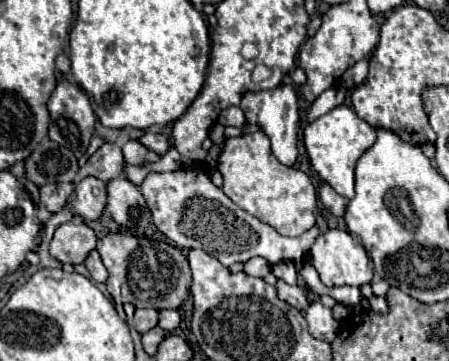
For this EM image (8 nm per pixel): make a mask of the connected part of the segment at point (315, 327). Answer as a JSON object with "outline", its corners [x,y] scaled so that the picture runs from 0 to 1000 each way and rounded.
{"outline":[[[697,837],[684,853],[679,881],[684,881],[684,898],[688,898],[688,920],[702,936],[715,936],[715,942],[728,942],[728,947],[746,942],[751,914],[755,914],[755,892],[742,881],[737,859],[724,853],[715,837]]]}

